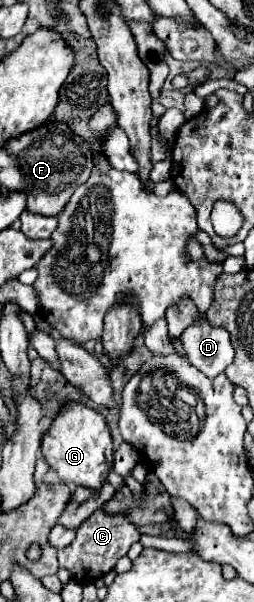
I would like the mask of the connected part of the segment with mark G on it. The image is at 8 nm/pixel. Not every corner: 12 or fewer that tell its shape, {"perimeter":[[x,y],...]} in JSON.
{"perimeter":[[65,405],[41,453],[65,485],[99,491],[113,467],[105,417]]}

